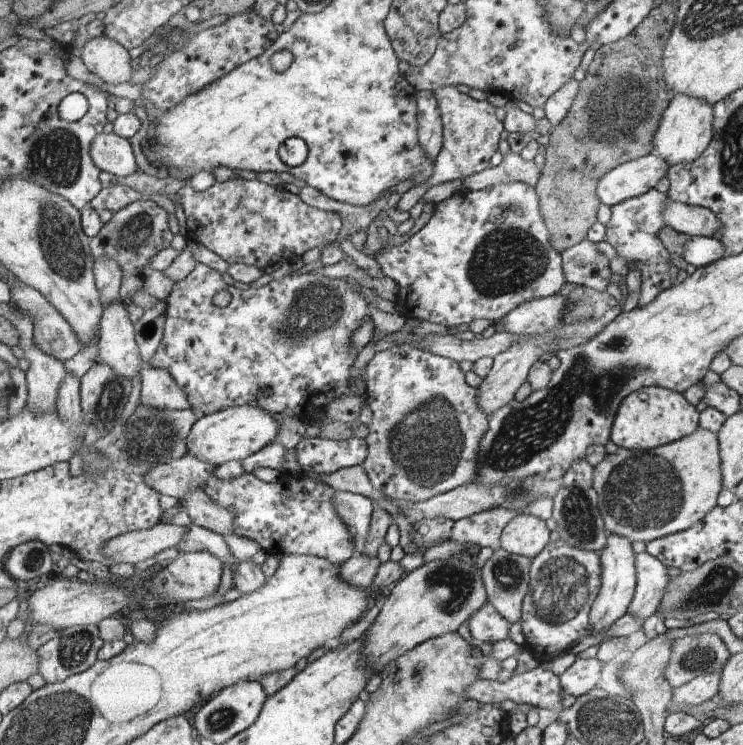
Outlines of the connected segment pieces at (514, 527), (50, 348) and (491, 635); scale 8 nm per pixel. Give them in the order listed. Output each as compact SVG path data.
M519 514L505 527L502 548L511 554L521 554L534 559L551 542L552 522L533 514Z
M19 282L12 284L11 288L12 304L33 319L33 342L35 342L43 352L47 352L49 356L54 356L57 360L63 362L71 360L73 356L77 356L77 352L83 348L80 335L77 334L72 323L61 314L61 311L56 306L53 306L53 303L45 297L41 291L38 291L32 286Z
M493 604L484 607L470 618L466 635L475 643L496 643L508 639L511 622Z

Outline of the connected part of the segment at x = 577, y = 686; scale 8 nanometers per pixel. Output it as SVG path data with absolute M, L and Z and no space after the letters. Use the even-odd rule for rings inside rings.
M576 658L574 663L560 676L565 694L576 699L590 693L599 684L601 661L594 658Z

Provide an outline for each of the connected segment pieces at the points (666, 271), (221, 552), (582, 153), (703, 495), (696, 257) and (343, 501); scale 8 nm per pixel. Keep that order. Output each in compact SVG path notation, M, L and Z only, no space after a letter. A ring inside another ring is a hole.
M653 189L643 196L630 198L619 205L610 207L612 217L608 221L606 241L619 252L623 258L627 258L631 268L639 268L643 272L643 290L641 290L641 304L636 308L649 306L653 300L668 288L673 288L674 280L679 274L679 269L669 260L669 250L663 244L659 234L667 227L663 218L663 208L671 204L667 192L659 192Z
M190 523L187 526L187 534L185 534L185 538L183 538L179 549L182 552L205 550L209 553L213 553L215 556L219 556L224 563L225 570L229 569L227 579L230 579L230 570L235 561L231 555L231 548L229 548L229 544L225 542L225 538L223 538L222 534L217 534L195 523Z
M663 1L652 14L640 24L636 34L613 44L605 44L591 62L580 91L567 118L552 132L545 148L544 173L535 190L539 194L539 206L552 235L552 245L561 253L588 238L588 232L597 222L597 210L601 200L597 194L601 180L626 162L653 153L657 130L664 120L665 111L676 97L675 90L665 80L664 47L675 28L680 3Z
M699 428L695 434L687 438L653 450L619 448L613 454L609 454L599 466L594 467L594 487L598 492L606 530L609 534L618 534L646 544L689 530L717 506L717 496L725 489L721 466L723 464L719 434L705 428Z
M691 237L685 244L683 258L695 267L706 267L725 258L725 244L716 238Z
M337 491L337 510L340 511L341 518L346 522L355 541L357 554L365 548L364 538L367 538L371 530L373 520L374 501L369 497L345 491Z

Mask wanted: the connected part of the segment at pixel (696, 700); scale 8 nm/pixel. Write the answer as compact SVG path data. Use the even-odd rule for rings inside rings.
M722 671L705 672L693 679L689 684L684 684L675 690L673 702L685 704L685 706L699 706L711 699L718 699L721 692Z

